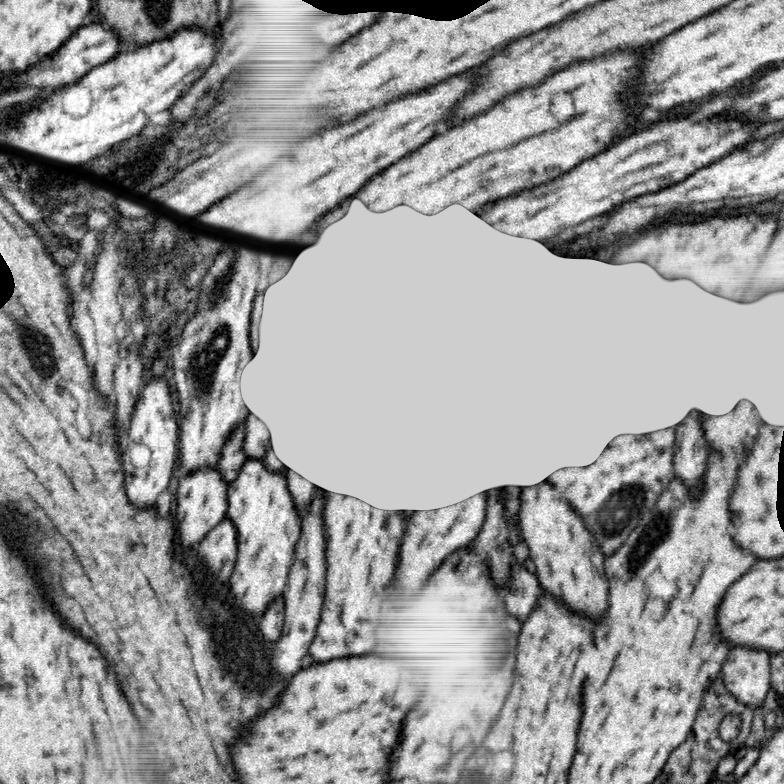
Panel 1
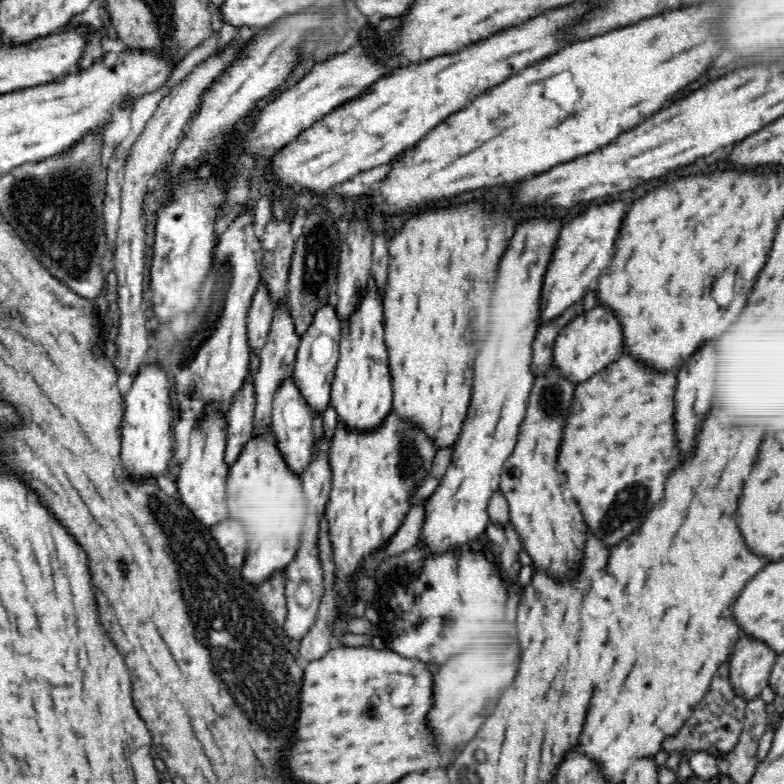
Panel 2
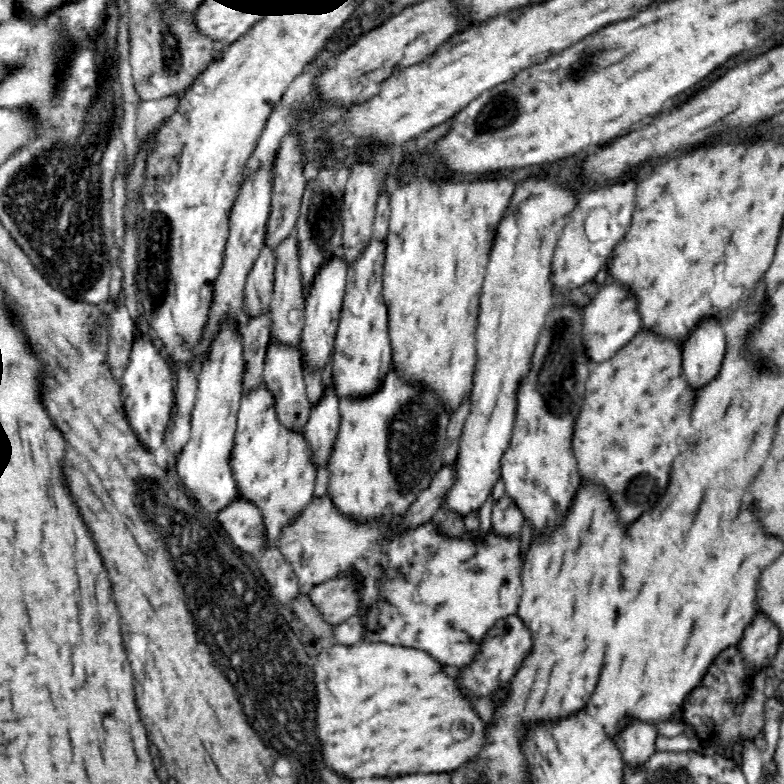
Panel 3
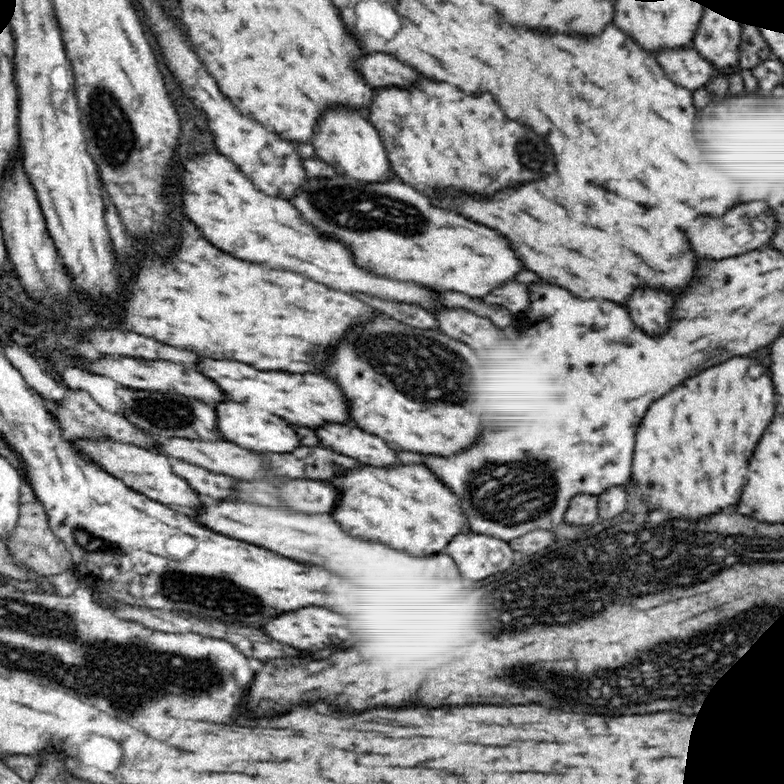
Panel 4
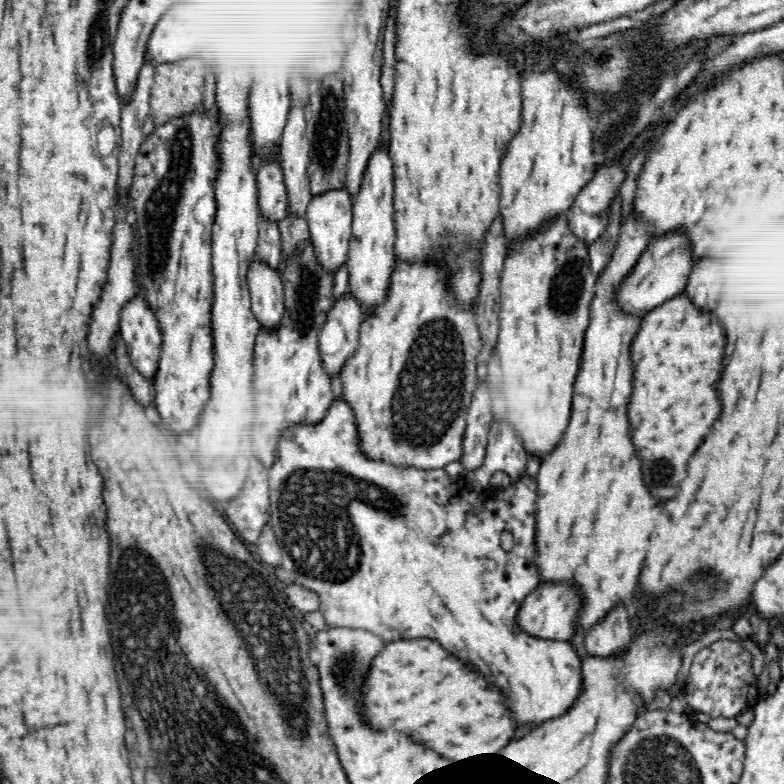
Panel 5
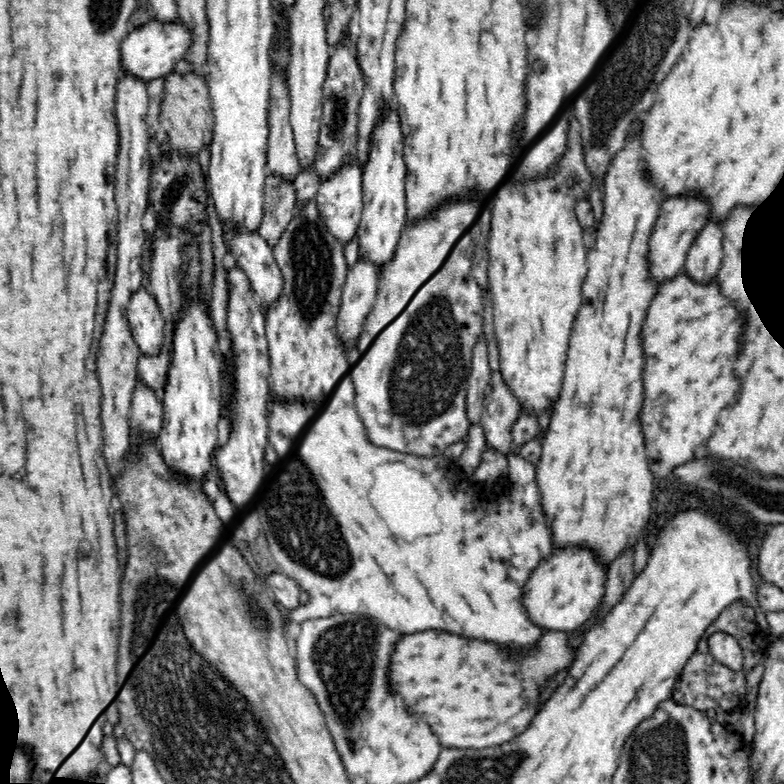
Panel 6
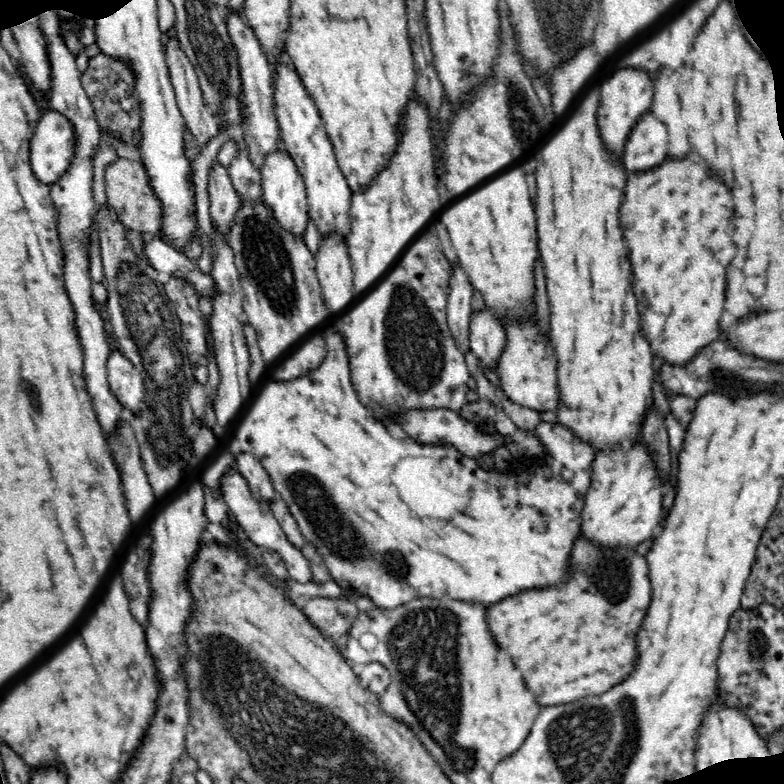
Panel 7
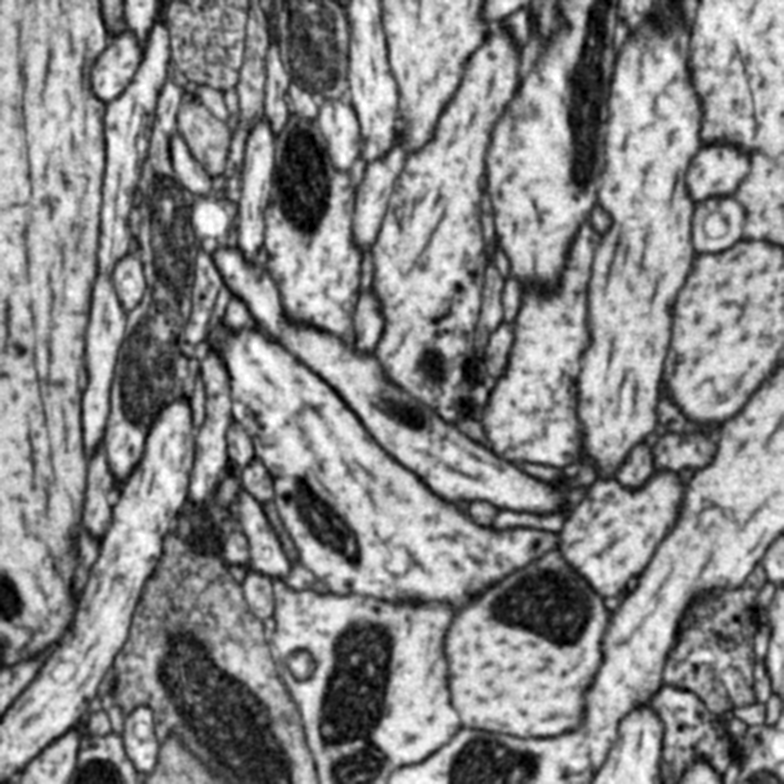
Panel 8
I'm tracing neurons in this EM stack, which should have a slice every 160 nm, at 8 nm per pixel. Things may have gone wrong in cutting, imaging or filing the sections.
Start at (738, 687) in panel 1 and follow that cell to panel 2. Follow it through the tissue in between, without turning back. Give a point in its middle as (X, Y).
(751, 665)

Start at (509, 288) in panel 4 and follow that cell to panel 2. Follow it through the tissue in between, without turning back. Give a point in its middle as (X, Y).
(504, 544)

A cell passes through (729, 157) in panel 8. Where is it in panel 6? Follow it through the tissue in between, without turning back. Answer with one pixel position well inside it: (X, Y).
(681, 221)

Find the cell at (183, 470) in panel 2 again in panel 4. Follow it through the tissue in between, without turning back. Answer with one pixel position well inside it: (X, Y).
(313, 537)

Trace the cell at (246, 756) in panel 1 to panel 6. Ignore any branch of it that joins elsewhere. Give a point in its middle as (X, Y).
(484, 708)

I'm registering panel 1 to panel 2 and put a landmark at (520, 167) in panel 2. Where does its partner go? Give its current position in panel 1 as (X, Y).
(515, 180)

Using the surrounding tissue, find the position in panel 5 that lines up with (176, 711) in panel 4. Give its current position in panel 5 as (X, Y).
(36, 245)

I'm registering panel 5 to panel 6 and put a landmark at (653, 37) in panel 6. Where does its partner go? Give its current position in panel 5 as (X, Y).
(667, 47)

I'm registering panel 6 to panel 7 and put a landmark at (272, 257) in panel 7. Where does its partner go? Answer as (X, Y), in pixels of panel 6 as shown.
(313, 224)

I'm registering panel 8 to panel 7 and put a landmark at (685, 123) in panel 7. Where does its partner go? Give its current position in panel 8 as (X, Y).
(758, 231)

